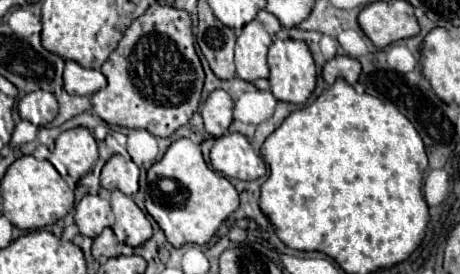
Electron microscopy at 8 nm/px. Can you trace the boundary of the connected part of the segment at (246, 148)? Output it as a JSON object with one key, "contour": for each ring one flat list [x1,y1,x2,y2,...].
{"contour":[[242,133,218,137,210,151,210,163,228,179,252,181,266,173,266,163]]}

